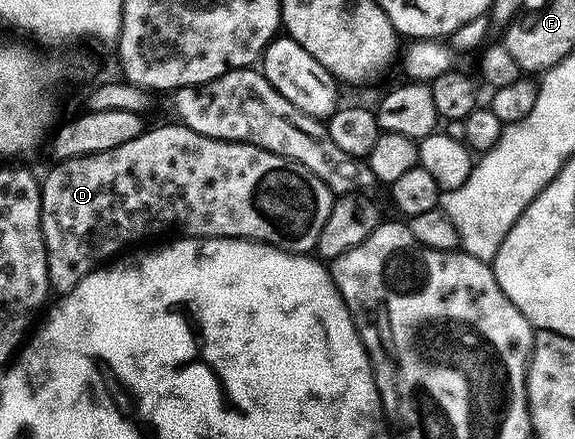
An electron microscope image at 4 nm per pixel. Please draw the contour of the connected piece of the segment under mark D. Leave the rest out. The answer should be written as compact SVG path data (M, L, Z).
M173 123L173 125L160 125L157 129L149 128L147 131L142 132L138 135L138 139L130 139L130 143L122 143L118 147L114 147L110 151L98 151L97 153L91 153L85 157L70 157L64 160L61 160L60 165L56 165L52 170L49 171L45 177L42 177L42 184L40 187L40 230L44 236L44 246L46 247L46 263L48 264L48 284L53 290L57 289L57 294L63 295L70 292L74 287L78 287L78 283L87 275L87 273L92 272L93 269L101 268L105 263L111 262L112 257L115 253L120 253L123 251L127 245L132 245L135 241L140 241L143 237L156 237L159 233L168 233L173 229L173 234L183 235L186 237L243 237L245 241L260 241L263 245L275 245L278 249L284 249L288 253L298 253L301 255L308 255L313 252L318 243L318 239L322 235L322 227L326 227L326 219L330 215L332 210L332 203L334 200L334 195L326 187L326 183L322 183L322 179L318 179L311 173L308 168L304 165L300 165L297 161L291 161L286 159L282 155L274 155L270 151L265 149L260 149L256 145L241 145L239 141L215 141L212 137L207 137L206 135L198 135L194 131L190 131L186 126Z

